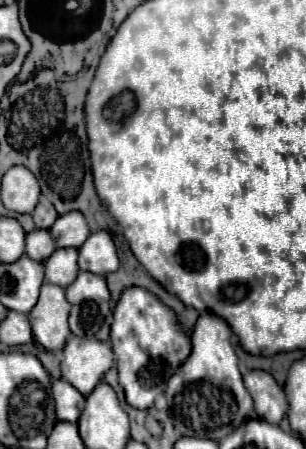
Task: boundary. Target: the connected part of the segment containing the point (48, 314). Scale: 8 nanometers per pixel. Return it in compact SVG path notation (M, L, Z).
M45 282L37 306L29 312L29 322L35 340L47 350L61 350L69 336L69 302L65 300L65 290Z

